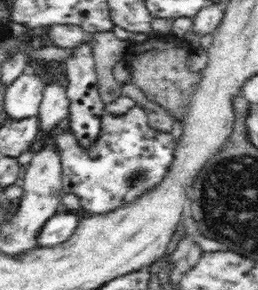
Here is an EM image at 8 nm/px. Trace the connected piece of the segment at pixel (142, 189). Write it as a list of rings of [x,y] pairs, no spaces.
[[[139,105],[124,115],[105,113],[101,117],[99,138],[89,150],[79,145],[71,130],[57,133],[55,141],[63,165],[63,191],[79,196],[81,207],[91,216],[107,215],[126,207],[163,183],[174,160],[173,140],[172,133],[160,133],[148,125],[147,114]]]

